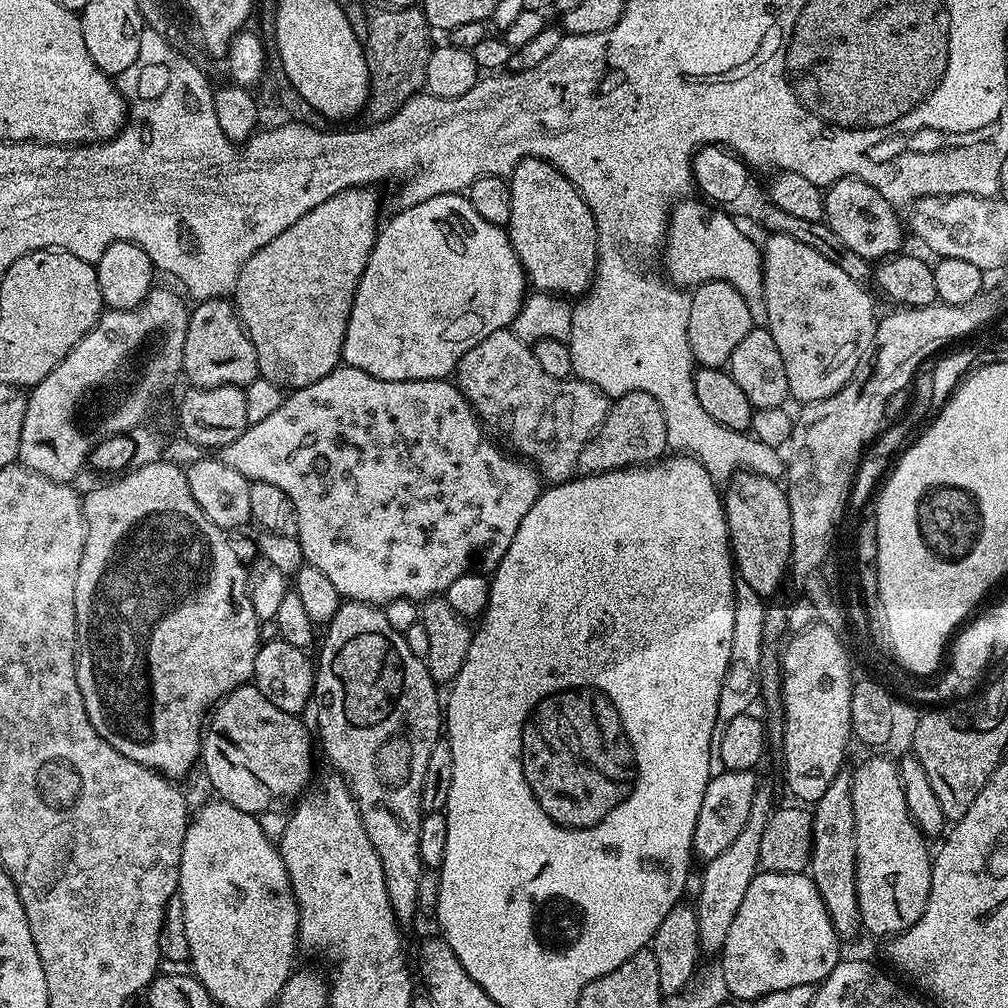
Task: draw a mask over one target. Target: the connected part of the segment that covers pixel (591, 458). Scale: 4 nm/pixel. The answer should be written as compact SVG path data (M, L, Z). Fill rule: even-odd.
M627 392L611 401L608 416L582 450L578 468L581 473L591 474L643 466L649 461L661 459L667 448L666 418L662 418L662 406L658 406L658 402L650 394Z

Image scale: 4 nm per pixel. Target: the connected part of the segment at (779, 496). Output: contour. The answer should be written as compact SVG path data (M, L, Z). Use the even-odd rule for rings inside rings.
M741 470L735 473L731 480L727 481L726 488L728 488L728 493L725 491L722 496L724 501L724 517L728 523L728 538L732 545L732 558L739 579L744 580L746 582L746 586L750 586L750 590L754 590L754 594L758 594L765 598L772 598L771 596L779 590L780 583L783 582L784 576L786 580L786 573L789 571L790 561L792 559L792 523L790 522L789 493L785 491L782 484L779 484L776 480L779 479L773 478L771 475L763 472L749 472L747 470Z

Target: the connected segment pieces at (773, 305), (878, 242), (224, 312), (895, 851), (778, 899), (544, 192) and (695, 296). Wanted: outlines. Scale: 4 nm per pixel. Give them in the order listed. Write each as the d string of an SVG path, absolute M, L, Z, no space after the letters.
M777 232L767 237L768 241L763 241L762 255L764 257L764 297L766 298L766 327L774 342L778 346L778 354L782 354L782 362L786 366L786 382L788 383L788 395L794 401L800 400L801 405L813 404L822 398L830 398L852 376L855 376L858 369L865 363L866 357L871 353L876 343L876 325L878 323L878 311L876 304L872 301L872 296L867 292L865 285L854 279L842 270L842 266L836 265L830 261L827 256L823 256L814 247L808 246L803 242L798 242L795 237L787 236L784 233Z
M843 176L828 185L824 192L824 220L830 230L834 230L842 242L855 254L869 262L889 259L901 251L906 228L900 225L900 216L882 193L874 186L856 179L855 176Z
M221 298L201 300L195 307L188 318L186 346L182 346L183 379L188 379L187 383L194 388L234 386L247 389L248 384L258 380L258 369L254 346L240 325L235 303Z
M884 754L872 755L852 772L856 893L863 931L895 938L914 926L926 910L934 856L928 853L929 841L912 820L899 763L880 755Z
M760 870L749 882L742 906L734 915L718 967L724 972L728 994L733 1001L755 1002L774 990L786 990L786 986L819 985L834 970L834 966L840 963L840 944L842 938L830 922L830 914L822 902L822 894L818 892L818 886L811 875L804 872L782 874Z
M525 156L523 160L516 163L516 168L512 171L512 175L508 180L508 189L510 190L510 218L506 225L509 240L512 241L512 248L518 254L520 265L524 267L524 274L527 283L533 289L563 296L565 298L583 297L584 293L588 291L593 276L596 275L598 267L598 237L596 234L596 218L592 211L586 206L586 202L578 194L578 190L568 181L563 174L561 174L553 164L548 163L547 160L539 160L537 156Z
M725 280L697 284L691 298L688 341L693 361L705 368L724 368L734 354L738 342L742 342L742 338L746 338L746 334L754 326L752 305Z

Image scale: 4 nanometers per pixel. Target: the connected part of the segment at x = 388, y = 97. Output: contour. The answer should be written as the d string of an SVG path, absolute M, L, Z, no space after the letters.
M389 7L388 12L373 15L368 21L368 32L362 37L364 57L368 63L368 102L367 115L373 116L373 121L388 120L399 112L401 106L412 96L417 95L424 88L426 78L426 62L430 58L434 47L433 33L428 27L428 20L419 7L407 8Z

